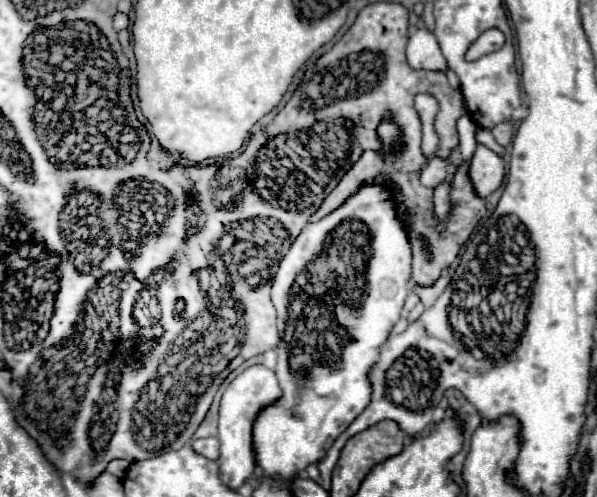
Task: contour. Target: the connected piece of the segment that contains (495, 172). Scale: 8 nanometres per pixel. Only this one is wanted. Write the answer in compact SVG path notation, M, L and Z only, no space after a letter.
M478 144L472 160L470 160L470 182L480 198L488 198L504 178L504 160L494 154L490 148Z

